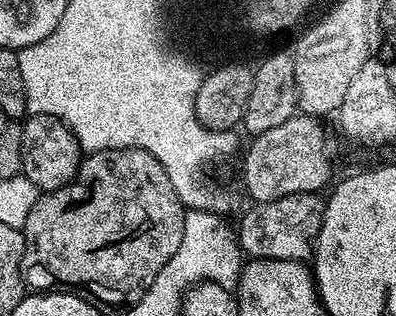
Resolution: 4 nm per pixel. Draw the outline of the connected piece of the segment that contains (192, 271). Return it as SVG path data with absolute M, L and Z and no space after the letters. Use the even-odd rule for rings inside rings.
M187 209L184 214L182 241L174 256L162 266L154 278L192 278L195 285L200 282L218 283L220 287L237 289L244 267L244 253L240 247L237 231L227 223L225 217L216 212ZM228 278L228 282L224 282Z

